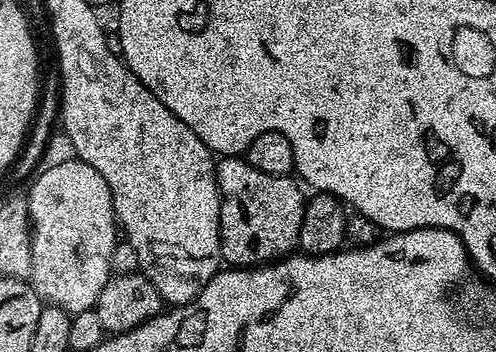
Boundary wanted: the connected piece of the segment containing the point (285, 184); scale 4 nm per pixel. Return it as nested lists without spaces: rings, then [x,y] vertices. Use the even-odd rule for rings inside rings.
[[[243,156],[220,157],[216,161],[216,186],[220,188],[220,256],[225,266],[267,265],[289,256],[297,248],[306,194],[292,180],[291,176],[266,175],[266,171],[258,171]]]

